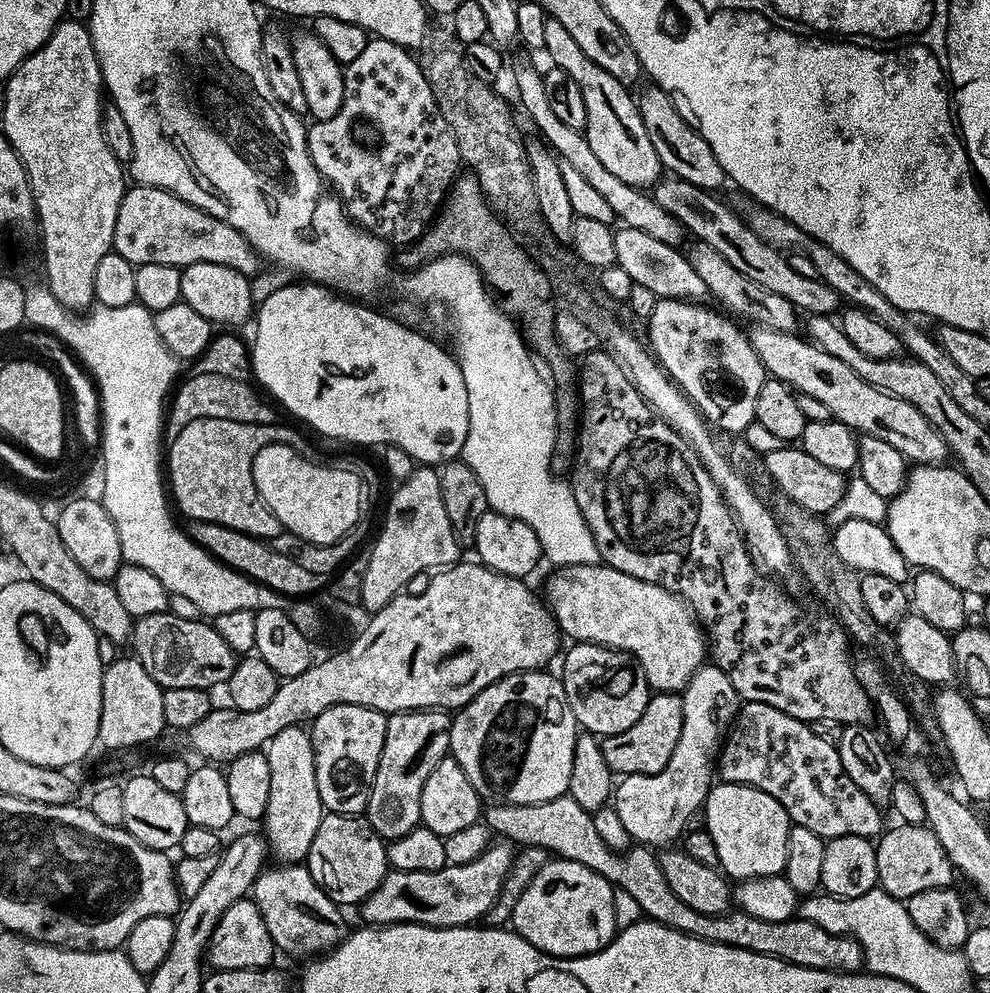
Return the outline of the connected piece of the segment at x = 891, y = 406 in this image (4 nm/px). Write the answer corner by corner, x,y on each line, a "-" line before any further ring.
752,326
747,333
765,373
773,380
782,381
799,395
818,398
818,402
832,412
833,420
840,420
857,434
865,432
889,444
898,455
912,460
913,465
944,464
949,459
948,443
917,408
902,398
870,386
870,382
858,378
858,374
854,374
846,362
834,358
834,354
826,354
826,350
803,335
779,332
776,328

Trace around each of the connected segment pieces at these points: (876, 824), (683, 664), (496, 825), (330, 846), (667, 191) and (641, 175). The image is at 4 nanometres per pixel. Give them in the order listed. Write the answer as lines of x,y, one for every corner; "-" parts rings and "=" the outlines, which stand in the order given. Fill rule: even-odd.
748,702
736,713
718,753
718,776
725,784
749,784
752,788
761,788
784,807
793,825
806,826
806,830
814,830
814,834
823,836
825,841
839,836
876,838
885,827
881,805
875,804
850,782
850,774
846,774
840,761
839,747
820,738
805,721
790,718
769,704
=
603,562
582,566
557,567
548,580
546,603
565,637
585,644
607,644
619,648
634,657
644,669
649,689
656,694
680,694
690,682
690,678
705,663
706,632
696,619
687,600
674,592
667,592
662,586
642,582
622,570
614,570
=
567,794
545,804
509,806
496,802
483,809
482,820
495,835
496,832
500,835
497,837
513,845
544,847
557,857
573,860
594,870
598,875
606,877
609,884
632,895
647,919
657,920
659,924
665,924
679,932
715,944
766,954
784,960
787,964
814,970
859,972
864,968
864,951
857,940
853,940
851,936
830,934
830,930
822,930
822,926
814,926
814,922
809,920
793,918
786,922
762,922
762,918
754,918
739,910
729,910
719,916
707,916
698,914
698,910
690,910
690,906
686,906
686,902
682,902
682,898
678,898
674,890
670,890
670,882
666,882
662,874
659,859
655,855
651,856
647,847
632,846
619,852
606,846
606,842
602,842
602,834
594,830
592,813
582,810
582,806
578,806
578,802
574,802
574,798
=
328,812
322,818
322,822
318,826
318,834
314,834
314,842
310,842
306,867
310,870
316,885
335,904
341,906
347,906
347,904
359,906
363,904
366,897
374,894
374,890
378,890
378,886
390,871
386,842
368,825
367,819
363,815
343,816
337,812
=
664,178
655,185
654,195
658,206
674,218
689,233
693,232
696,240
706,242
706,246
714,246
730,266
735,266
746,278
754,278
758,286
766,286
766,290
774,290
786,302
790,302
801,313
811,316
832,316
841,307
840,295
832,289
825,280
819,276
806,278
797,274
788,261
788,256
774,246
770,246
749,226
747,219
735,216
722,201
719,195
713,194
709,189
699,188
690,182
679,178
-
837,307
837,308
836,308
-
836,308
836,309
835,309
=
549,18
546,22
546,42
543,51
548,52
555,67
566,70
574,82
582,89
582,99
586,101
586,126
583,133
586,142
590,142
590,150
594,150
598,162
610,170
617,178
622,178
631,188
648,190
661,179
662,165
658,154
650,143
650,134
646,134
646,126
640,117
640,105
631,96
629,89
614,74
606,74
598,62
590,62
586,54
574,42
574,37
566,31
562,22

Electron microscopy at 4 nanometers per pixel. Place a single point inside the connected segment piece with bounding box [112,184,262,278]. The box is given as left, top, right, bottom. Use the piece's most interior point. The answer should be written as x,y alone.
154,227

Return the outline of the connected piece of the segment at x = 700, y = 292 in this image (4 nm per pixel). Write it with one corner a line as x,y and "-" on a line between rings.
617,227
614,231
614,250
616,265
626,274
630,274
633,284
646,286
661,300
691,300
704,302
709,299
708,287
702,278
698,278
698,270
688,261
687,255
679,247
671,248
666,242
658,242
642,230

